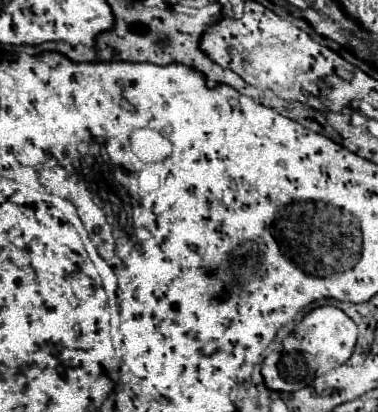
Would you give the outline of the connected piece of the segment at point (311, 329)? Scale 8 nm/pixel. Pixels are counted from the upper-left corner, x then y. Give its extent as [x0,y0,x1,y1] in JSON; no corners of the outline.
[262,306,356,392]

